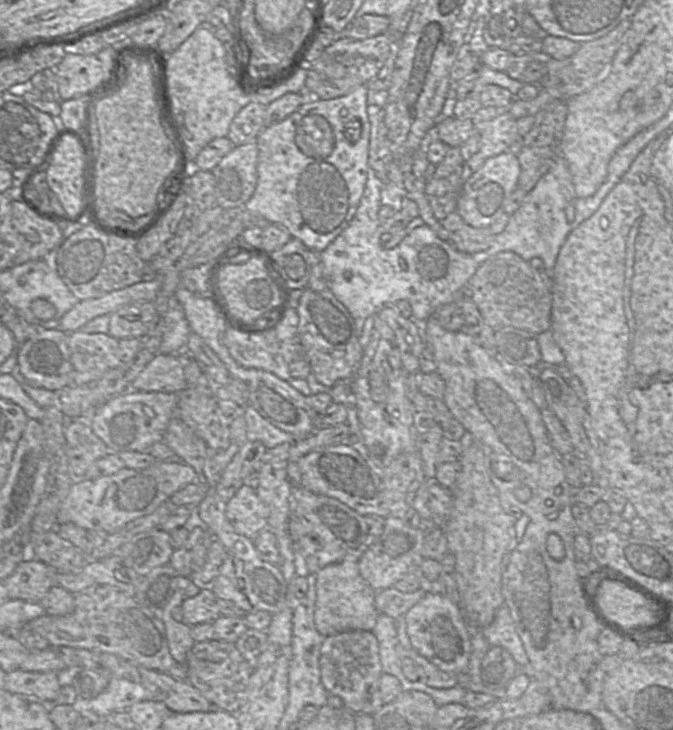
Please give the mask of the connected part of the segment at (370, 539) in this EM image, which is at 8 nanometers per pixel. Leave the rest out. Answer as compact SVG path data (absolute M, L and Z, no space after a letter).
M292 487L292 510L289 534L295 541L294 551L305 559L309 573L345 560L358 561L383 532L383 518L364 516L335 498L320 495L303 487Z

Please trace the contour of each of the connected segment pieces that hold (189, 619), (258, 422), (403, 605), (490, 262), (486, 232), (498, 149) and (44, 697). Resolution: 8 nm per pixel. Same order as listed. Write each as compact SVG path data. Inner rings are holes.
M210 587L202 588L198 595L185 599L180 607L183 623L190 627L213 623L220 616L219 599Z
M250 404L246 405L245 407L240 407L241 412L244 416L244 419L246 421L246 437L248 441L260 441L264 444L264 446L267 449L275 448L276 446L282 444L282 443L290 443L294 442L298 438L305 438L305 437L296 437L295 435L285 432L273 424L271 424L269 421L267 421L265 418L263 418L254 407L252 407Z
M394 587L378 591L375 596L375 607L379 614L385 614L393 619L405 616L409 609L416 605L426 592L418 589L412 593L403 593Z
M499 252L483 262L468 288L485 322L493 329L511 326L538 335L551 327L553 274L535 270L514 252Z
M454 211L441 221L449 234L449 241L458 251L475 254L487 250L495 235L490 228L475 228L463 221L461 216Z
M482 106L472 117L480 134L480 149L485 158L509 151L517 133L517 119L507 107Z
M15 670L6 673L4 689L12 693L36 696L50 706L58 697L61 685L58 672Z

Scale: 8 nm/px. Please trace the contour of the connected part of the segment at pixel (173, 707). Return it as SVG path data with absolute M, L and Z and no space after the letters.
M138 666L141 684L152 694L152 700L164 703L172 712L211 712L221 710L207 700L187 680L178 680L166 673Z

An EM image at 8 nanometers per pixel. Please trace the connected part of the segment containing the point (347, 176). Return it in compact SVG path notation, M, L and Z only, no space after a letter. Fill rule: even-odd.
M367 84L358 86L355 90L345 96L329 100L320 100L308 95L308 100L296 111L290 114L281 122L264 128L256 139L258 147L258 179L254 193L244 204L245 208L252 213L260 214L271 224L279 224L284 227L293 238L300 240L309 249L320 253L323 251L349 224L354 217L360 199L364 193L368 175L369 143L371 124L367 112ZM351 123L361 125L361 134L357 140L350 140L347 137L347 128Z

